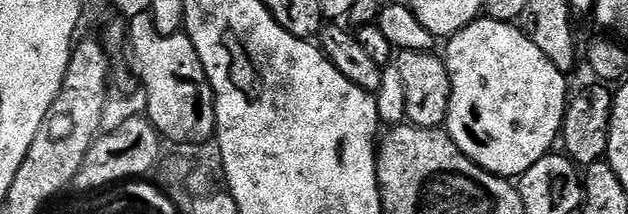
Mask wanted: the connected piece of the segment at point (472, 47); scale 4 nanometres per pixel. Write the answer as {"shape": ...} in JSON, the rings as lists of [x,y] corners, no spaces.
{"shape":[[[481,16],[466,28],[447,39],[448,75],[450,76],[450,108],[446,129],[458,148],[483,170],[509,180],[519,179],[531,166],[538,164],[557,145],[560,125],[564,123],[564,108],[568,105],[569,79],[546,56],[538,44],[525,36],[519,25]]]}

